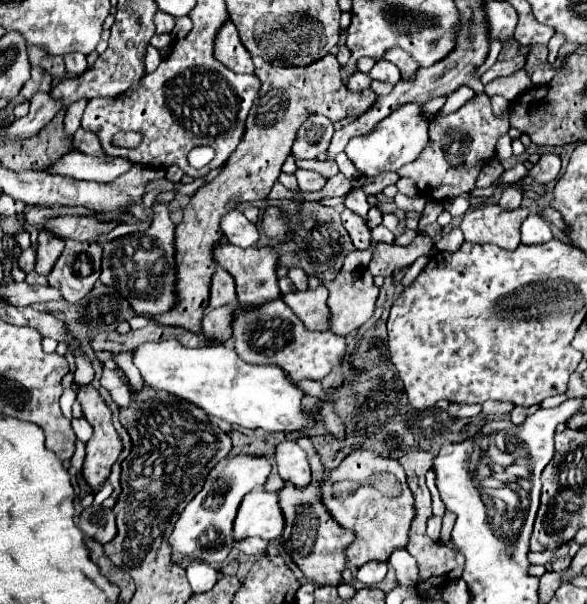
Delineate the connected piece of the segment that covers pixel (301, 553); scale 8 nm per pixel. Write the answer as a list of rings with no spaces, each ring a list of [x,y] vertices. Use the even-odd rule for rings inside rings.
[[[300,437],[298,445],[308,453],[308,461],[312,467],[312,481],[298,489],[292,483],[286,483],[280,491],[278,491],[278,499],[280,499],[280,509],[284,513],[286,525],[280,537],[280,545],[282,549],[290,555],[290,559],[298,565],[298,569],[304,573],[304,577],[320,587],[324,585],[332,585],[338,587],[342,581],[342,571],[346,569],[346,549],[348,545],[356,539],[354,531],[344,529],[342,525],[338,525],[334,521],[332,515],[328,515],[330,511],[326,509],[326,505],[322,503],[322,483],[324,483],[324,465],[320,461],[318,451],[314,449],[310,437]],[[314,531],[316,531],[316,541],[314,541]]]

